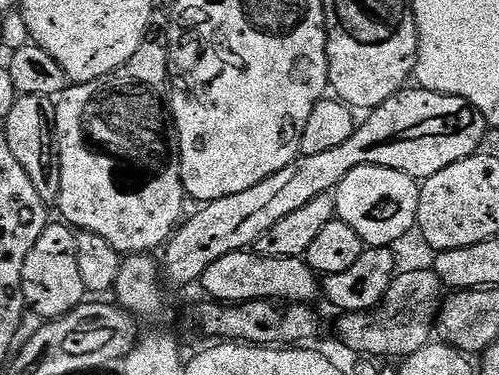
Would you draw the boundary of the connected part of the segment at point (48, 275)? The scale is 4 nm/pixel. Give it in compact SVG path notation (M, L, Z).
M60 225L46 226L43 236L35 240L35 248L27 252L27 260L23 264L21 287L26 307L32 313L38 314L42 320L62 318L87 298L83 276L79 276L79 264L75 257L77 234L68 225Z

